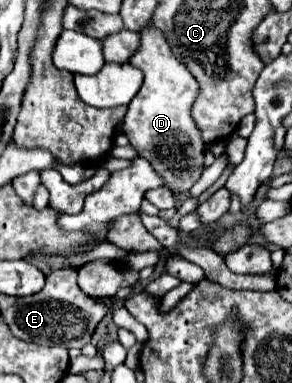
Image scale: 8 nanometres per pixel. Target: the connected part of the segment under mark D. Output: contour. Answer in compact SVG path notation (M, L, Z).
M151 21L139 31L139 39L139 49L129 57L129 65L141 69L145 73L145 81L129 103L123 119L123 133L137 149L139 157L151 161L153 169L163 173L167 179L167 189L173 193L187 191L203 173L205 145L199 141L199 131L191 121L191 103L197 97L199 85L187 67L177 61L169 49L169 43L165 41L165 35Z

